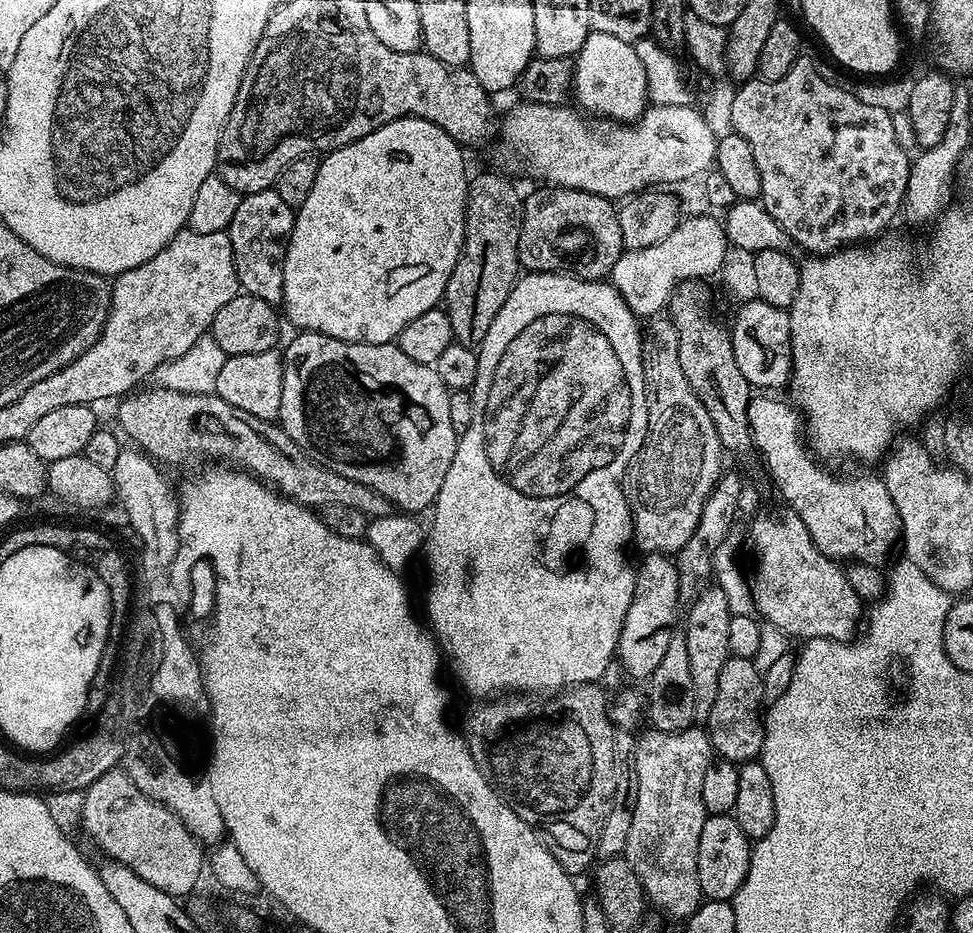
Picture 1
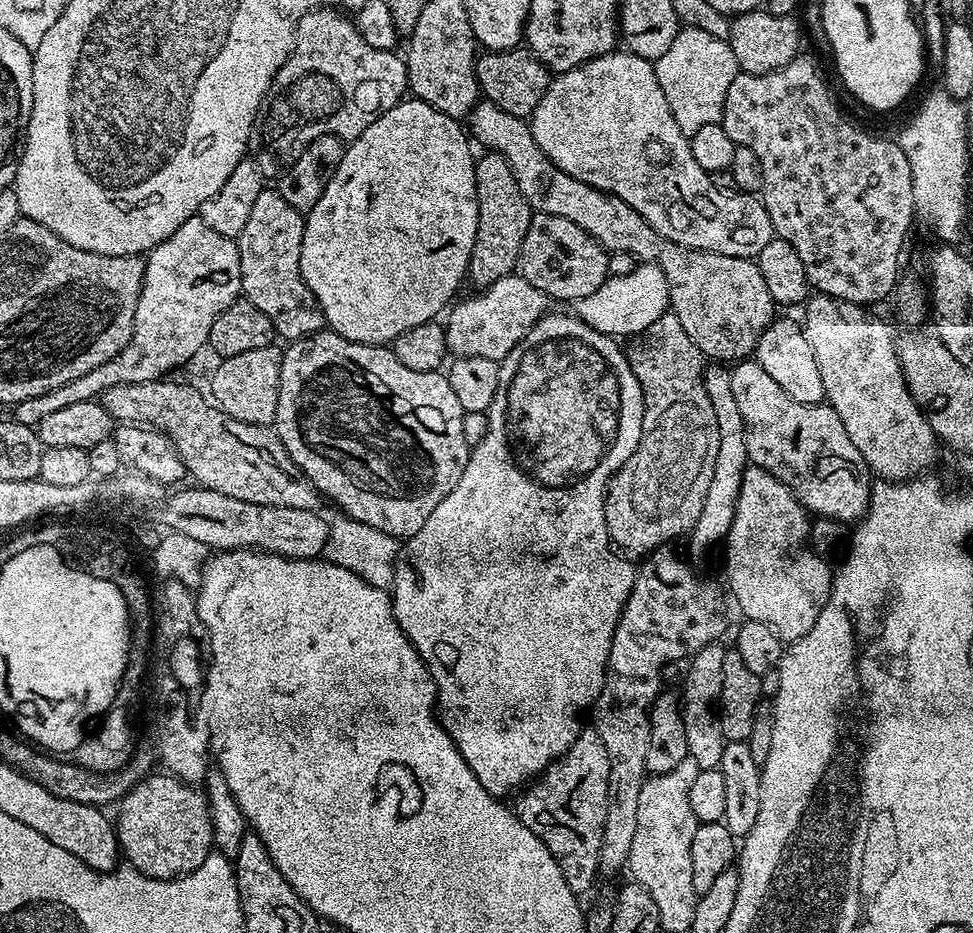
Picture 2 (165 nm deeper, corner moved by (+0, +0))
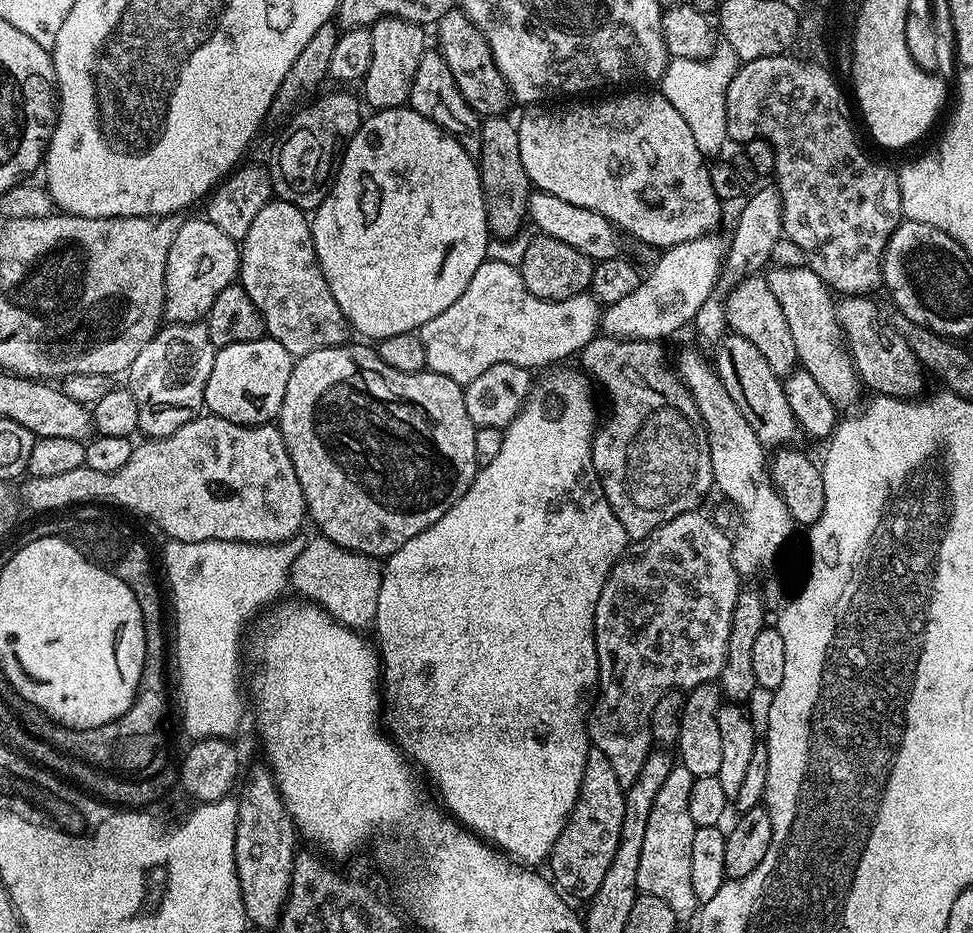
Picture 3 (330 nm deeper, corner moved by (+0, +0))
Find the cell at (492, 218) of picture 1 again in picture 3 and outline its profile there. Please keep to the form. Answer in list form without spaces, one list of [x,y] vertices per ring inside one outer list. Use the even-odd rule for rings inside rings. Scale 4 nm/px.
[[[507,115],[489,116],[480,126],[480,155],[478,167],[480,169],[480,181],[484,191],[484,205],[488,215],[488,231],[493,237],[509,237],[513,233],[519,233],[526,224],[528,215],[528,194],[530,181],[526,174],[526,166],[522,166],[522,153],[518,150],[518,130],[513,121],[508,121]]]

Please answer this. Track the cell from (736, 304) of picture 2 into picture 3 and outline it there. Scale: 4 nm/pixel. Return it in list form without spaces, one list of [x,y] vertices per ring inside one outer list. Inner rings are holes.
[[[763,275],[748,276],[742,282],[738,282],[738,286],[734,286],[728,296],[727,306],[729,329],[735,335],[754,342],[762,358],[770,362],[770,370],[774,370],[776,376],[783,378],[797,371],[798,361],[794,350],[794,338],[790,335],[786,314],[782,314],[782,306],[778,306],[778,298],[774,298]]]

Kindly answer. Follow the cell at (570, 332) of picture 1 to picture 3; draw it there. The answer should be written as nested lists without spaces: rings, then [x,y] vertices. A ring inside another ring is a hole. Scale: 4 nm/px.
[[[568,366],[545,371],[541,375],[545,376],[533,383],[523,409],[514,422],[504,429],[502,451],[494,462],[483,465],[477,471],[466,494],[462,494],[462,498],[458,498],[458,502],[454,502],[454,506],[450,506],[450,510],[446,510],[446,514],[442,514],[434,526],[422,530],[422,534],[410,538],[406,546],[387,557],[380,577],[378,610],[374,621],[376,636],[380,639],[378,651],[382,665],[382,692],[387,707],[388,704],[392,707],[392,716],[396,719],[391,729],[396,743],[421,773],[428,772],[432,779],[431,787],[434,792],[436,787],[435,795],[450,813],[451,819],[521,866],[540,866],[536,864],[543,865],[547,861],[552,854],[552,844],[558,842],[568,816],[576,805],[590,751],[588,721],[600,687],[596,607],[612,567],[630,547],[626,530],[622,530],[622,522],[618,522],[610,502],[605,498],[594,470],[592,438],[596,435],[598,419],[596,404],[592,401],[593,381],[575,367],[564,367]]]

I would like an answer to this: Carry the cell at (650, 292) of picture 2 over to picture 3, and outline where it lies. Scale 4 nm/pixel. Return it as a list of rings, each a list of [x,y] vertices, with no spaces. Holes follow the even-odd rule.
[[[485,258],[482,266],[474,270],[470,286],[462,290],[462,298],[446,306],[446,310],[442,310],[438,318],[430,318],[430,322],[418,329],[418,335],[426,350],[427,371],[442,374],[463,386],[478,378],[482,370],[498,366],[498,362],[510,362],[514,366],[522,366],[529,370],[544,370],[557,362],[567,361],[564,360],[567,356],[575,357],[591,340],[596,339],[600,332],[601,311],[600,301],[591,294],[571,296],[565,300],[538,298],[530,294],[530,290],[526,290],[526,282],[522,282],[519,267]]]

